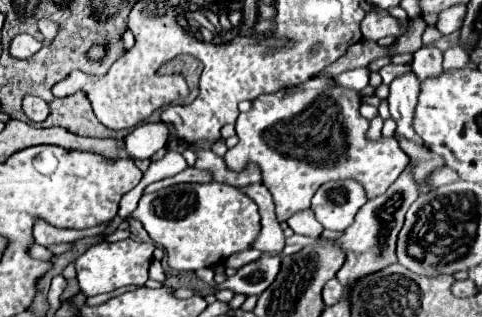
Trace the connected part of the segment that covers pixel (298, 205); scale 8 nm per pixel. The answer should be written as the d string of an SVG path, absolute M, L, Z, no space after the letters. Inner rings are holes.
M329 74L315 76L289 92L259 96L253 102L253 108L245 114L239 114L237 118L235 128L237 128L239 142L227 150L225 164L233 172L241 172L249 164L259 166L263 184L273 196L275 214L279 222L285 222L293 214L307 210L319 186L331 180L347 180L347 178L355 180L363 186L367 200L371 200L383 194L393 184L393 180L397 180L397 176L405 170L405 164L409 162L409 158L399 148L395 138L389 138L389 140L381 138L379 142L371 142L365 138L369 122L359 114L359 106L361 106L361 94L357 90L339 86Z

